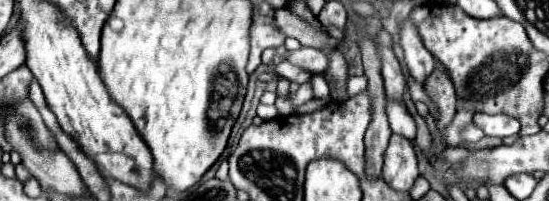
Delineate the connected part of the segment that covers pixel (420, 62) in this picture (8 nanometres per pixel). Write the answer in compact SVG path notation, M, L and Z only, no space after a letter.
M409 19L403 23L403 29L401 29L401 47L405 51L405 61L407 61L411 77L421 87L425 87L427 77L435 69L435 61L433 61L433 55L423 47L423 43L415 31L415 25Z

